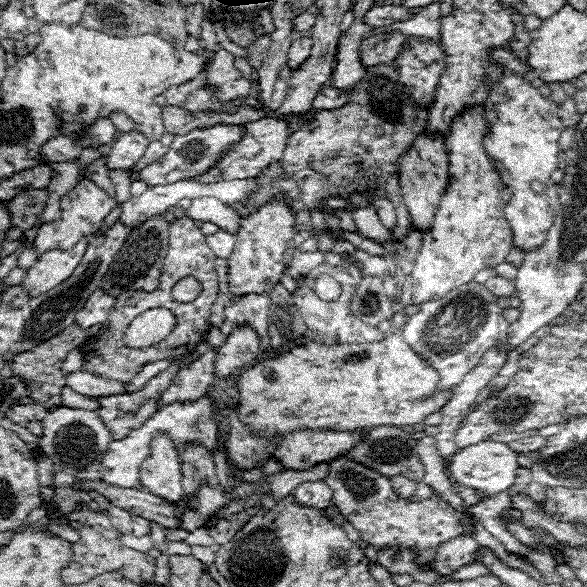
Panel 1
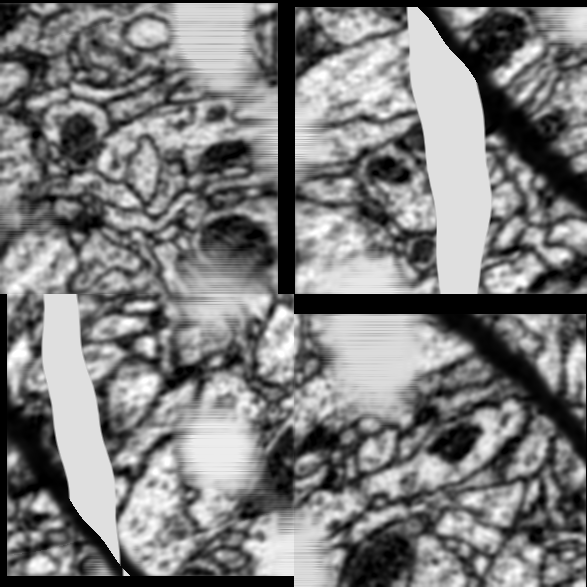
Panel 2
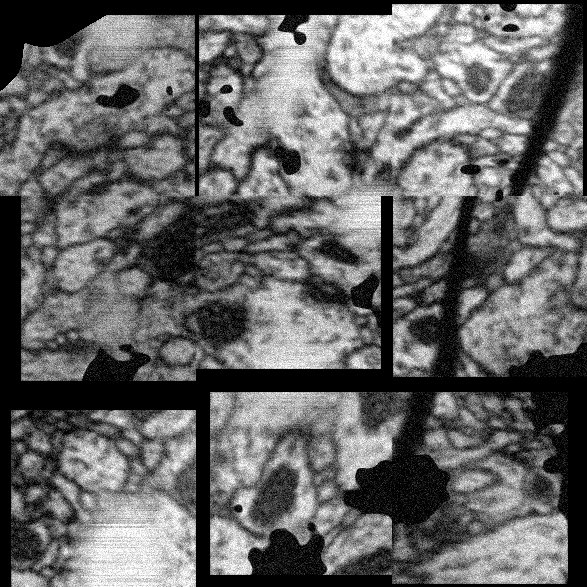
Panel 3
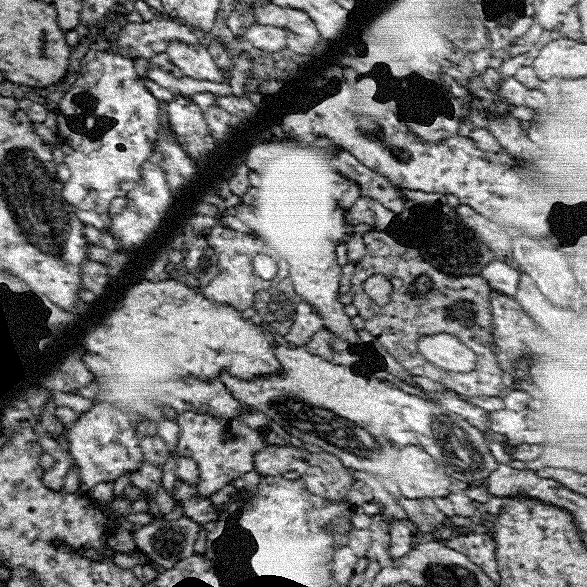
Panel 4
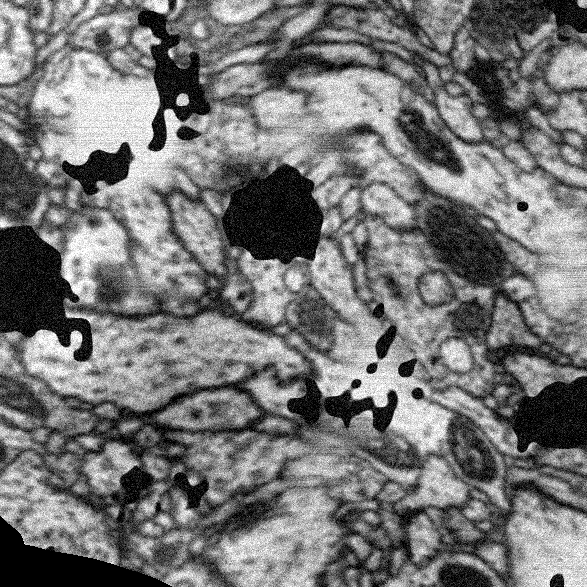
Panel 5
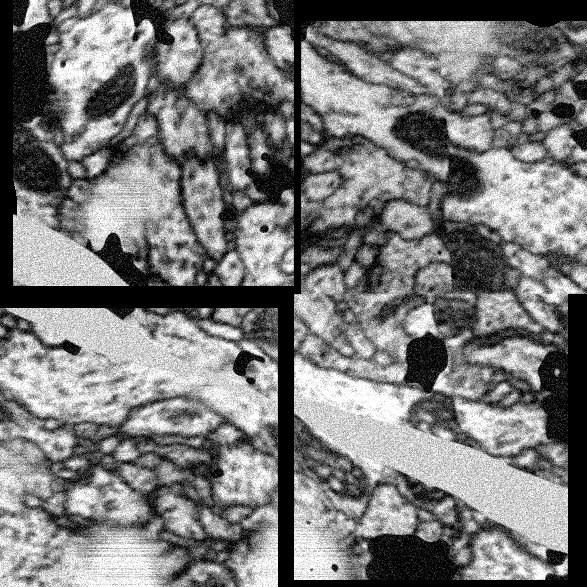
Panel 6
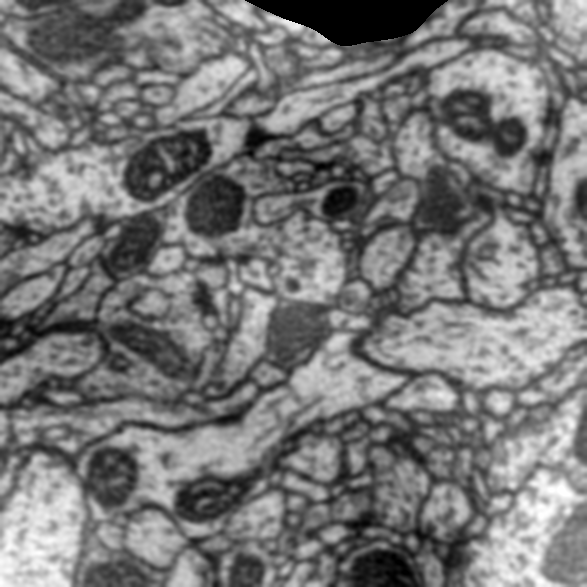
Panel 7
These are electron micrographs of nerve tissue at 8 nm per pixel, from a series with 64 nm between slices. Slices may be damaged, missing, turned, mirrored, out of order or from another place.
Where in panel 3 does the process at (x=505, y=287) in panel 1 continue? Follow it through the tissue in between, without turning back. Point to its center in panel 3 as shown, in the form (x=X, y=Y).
(x=323, y=453)

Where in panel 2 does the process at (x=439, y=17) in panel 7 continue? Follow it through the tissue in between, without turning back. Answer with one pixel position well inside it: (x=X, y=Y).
(x=93, y=362)

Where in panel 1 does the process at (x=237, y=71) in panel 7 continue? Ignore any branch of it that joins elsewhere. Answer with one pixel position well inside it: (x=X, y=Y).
(x=130, y=148)

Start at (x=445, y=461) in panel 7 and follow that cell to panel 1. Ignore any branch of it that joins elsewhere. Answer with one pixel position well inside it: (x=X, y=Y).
(x=404, y=487)

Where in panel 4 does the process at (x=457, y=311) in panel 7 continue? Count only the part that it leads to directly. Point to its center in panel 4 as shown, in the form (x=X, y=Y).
(x=150, y=331)

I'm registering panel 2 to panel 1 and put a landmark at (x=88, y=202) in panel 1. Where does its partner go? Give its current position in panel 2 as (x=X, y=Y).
(x=321, y=513)

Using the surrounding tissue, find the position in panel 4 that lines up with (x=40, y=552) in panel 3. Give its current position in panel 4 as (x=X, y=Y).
(x=150, y=552)

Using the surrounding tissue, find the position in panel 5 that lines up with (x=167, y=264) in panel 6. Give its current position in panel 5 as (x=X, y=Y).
(x=160, y=293)

